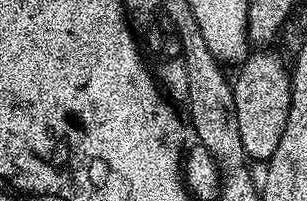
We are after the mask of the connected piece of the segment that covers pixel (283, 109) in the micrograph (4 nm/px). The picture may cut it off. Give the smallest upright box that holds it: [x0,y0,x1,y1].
[233,50,291,162]

